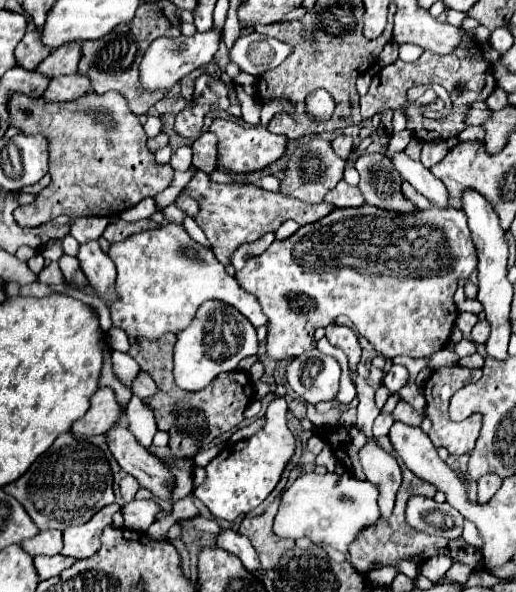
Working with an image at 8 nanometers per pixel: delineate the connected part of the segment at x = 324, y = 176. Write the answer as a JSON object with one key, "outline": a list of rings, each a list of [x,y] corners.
{"outline":[[[310,137],[306,143],[296,145],[294,153],[290,155],[284,177],[280,181],[280,193],[286,195],[286,197],[300,199],[300,201],[310,203],[310,205],[322,203],[324,195],[330,189],[334,189],[338,185],[338,181],[342,179],[344,165],[346,163],[338,155],[334,155],[334,149],[332,149],[330,141],[326,141],[322,137]]]}

